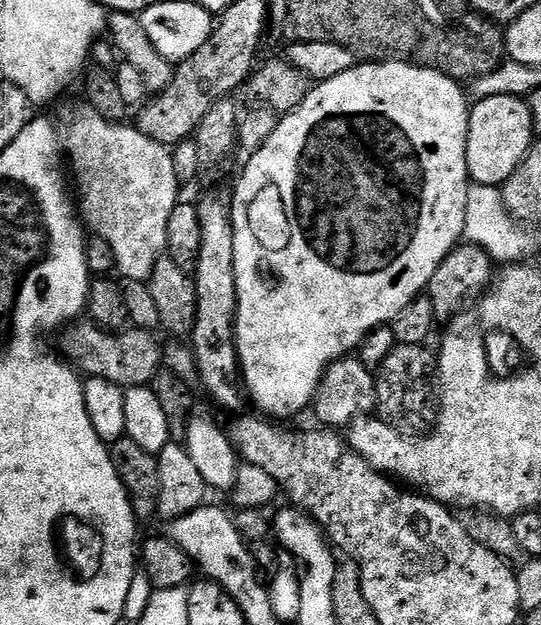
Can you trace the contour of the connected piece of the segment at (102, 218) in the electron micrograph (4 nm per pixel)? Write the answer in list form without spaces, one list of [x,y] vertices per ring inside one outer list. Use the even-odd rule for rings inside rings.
[[[81,106],[76,108],[68,116],[68,140],[66,136],[66,160],[72,163],[72,172],[76,175],[76,188],[80,191],[80,200],[78,196],[78,212],[82,217],[83,223],[95,235],[106,238],[106,243],[110,245],[110,250],[114,250],[114,258],[116,259],[115,271],[121,272],[124,280],[142,280],[147,281],[148,275],[154,270],[154,266],[159,262],[160,257],[165,255],[168,243],[166,242],[166,226],[170,222],[170,213],[173,212],[174,206],[181,199],[180,188],[182,182],[177,178],[174,170],[174,162],[172,161],[172,152],[169,145],[159,144],[150,138],[146,138],[146,134],[139,132],[135,126],[129,126],[124,122],[113,122],[102,118],[102,114],[98,114],[98,110]]]

